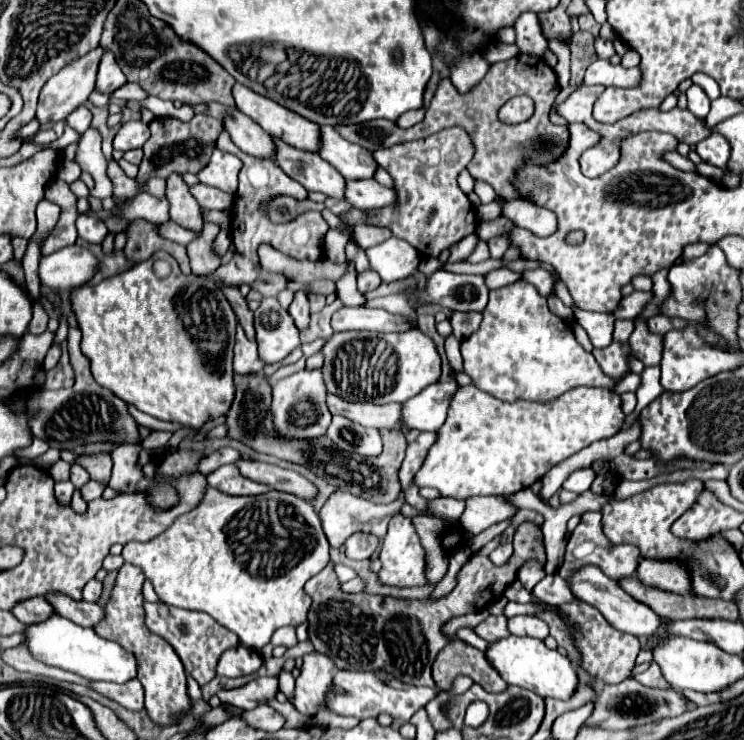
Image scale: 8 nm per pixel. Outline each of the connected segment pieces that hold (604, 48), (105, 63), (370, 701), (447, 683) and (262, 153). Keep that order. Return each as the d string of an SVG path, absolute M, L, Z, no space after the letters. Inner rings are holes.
M596 39L596 51L600 59L610 59L612 55L616 55L616 49L612 45L612 41L604 41L604 39Z
M106 51L104 57L102 57L102 61L100 61L98 79L96 79L94 89L100 91L100 93L104 93L104 95L110 95L110 93L114 93L116 89L120 89L124 83L126 83L126 77L124 77L124 73L120 71L114 55Z
M340 669L334 675L332 689L328 689L328 709L338 713L338 715L350 715L358 719L368 719L368 717L378 717L382 713L388 713L396 719L408 721L420 707L424 707L438 689L430 687L408 687L408 689L394 689L382 683L374 673L370 671L348 671Z
M460 639L450 641L438 653L432 665L432 677L438 689L450 689L452 679L456 675L472 677L476 683L480 683L490 693L500 693L508 687L506 681L500 681L500 673L496 673L492 665L488 665L488 659L484 657L484 653Z
M236 111L232 117L224 119L224 125L232 141L244 153L260 157L260 159L274 159L276 155L274 139L260 125L256 125L248 115Z

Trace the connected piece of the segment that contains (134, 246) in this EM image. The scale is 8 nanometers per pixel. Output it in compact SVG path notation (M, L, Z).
M134 219L134 221L130 221L130 225L124 231L126 233L124 255L128 257L128 261L132 265L136 265L136 263L148 259L156 251L166 251L166 253L170 253L178 261L178 265L180 265L180 269L184 273L190 273L186 247L180 247L178 243L160 237L158 229L160 229L158 223L150 223L146 219Z

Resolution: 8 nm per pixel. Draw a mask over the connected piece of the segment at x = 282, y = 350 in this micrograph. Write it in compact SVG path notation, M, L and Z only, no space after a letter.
M274 297L262 299L254 311L256 343L264 363L276 363L284 359L292 349L300 345L298 329L286 309Z

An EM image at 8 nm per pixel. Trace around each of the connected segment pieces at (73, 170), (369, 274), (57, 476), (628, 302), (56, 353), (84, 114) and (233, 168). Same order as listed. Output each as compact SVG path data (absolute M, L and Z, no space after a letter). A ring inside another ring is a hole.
M64 159L64 161L58 165L56 177L60 177L60 179L66 181L66 183L72 183L72 181L76 181L76 179L80 177L80 167L78 167L74 161Z
M372 269L370 271L360 271L356 279L358 279L358 291L360 293L366 293L366 291L370 291L370 289L374 289L374 287L380 285L380 277Z
M59 459L54 465L51 466L48 473L55 482L67 481L70 476L70 469L71 463Z
M634 291L632 295L622 297L618 309L614 311L614 317L616 319L636 319L646 309L646 305L652 303L652 299L654 299L652 291L648 291L648 293Z
M54 343L54 345L48 349L46 357L44 357L44 369L52 369L52 367L58 363L58 359L60 359L60 353L62 353L62 349L60 349L60 343Z
M78 107L78 109L72 111L72 113L68 115L68 119L66 119L66 123L68 123L70 127L74 127L76 131L80 131L80 133L84 133L84 131L90 127L90 121L92 121L92 113L90 113L90 109L86 109L86 107Z
M214 149L208 165L196 173L200 183L206 183L210 187L216 187L220 191L226 191L226 193L236 193L236 187L238 187L238 171L240 171L242 163L238 157L230 155L230 153L224 153L220 149Z

